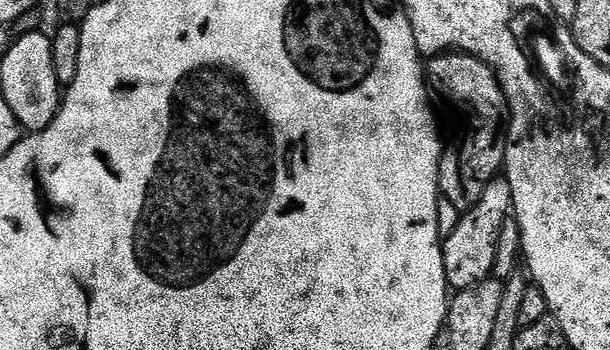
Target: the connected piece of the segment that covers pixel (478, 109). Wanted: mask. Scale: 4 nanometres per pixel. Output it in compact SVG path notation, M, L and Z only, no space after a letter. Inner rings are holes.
M462 52L436 54L426 63L425 73L429 86L436 95L448 102L447 110L456 114L463 123L457 131L446 131L443 154L439 157L440 195L458 212L466 212L481 200L485 188L500 177L505 166L505 146L495 133L500 133L505 122L507 100L491 67L480 58ZM436 90L436 91L435 91Z

